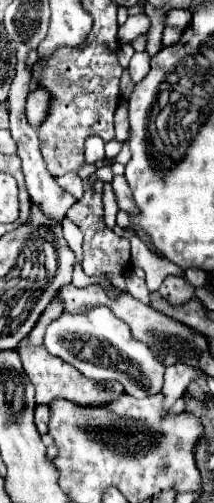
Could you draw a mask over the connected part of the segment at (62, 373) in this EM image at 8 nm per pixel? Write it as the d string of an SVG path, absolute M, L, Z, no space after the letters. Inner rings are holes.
M27 339L21 343L19 355L23 361L23 369L35 387L37 405L51 405L55 399L67 399L79 407L103 407L123 395L121 383L87 379L81 373L77 373L77 369L73 369L71 365L65 365L65 361L57 361L57 357L49 357L49 353L45 353L43 347L31 347Z

